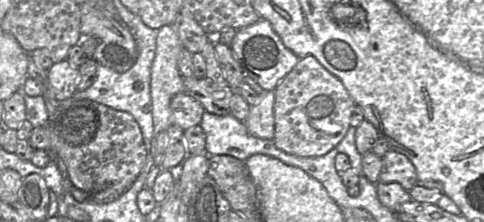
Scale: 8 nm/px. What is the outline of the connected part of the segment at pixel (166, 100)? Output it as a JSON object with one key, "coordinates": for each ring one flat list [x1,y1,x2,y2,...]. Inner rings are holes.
{"coordinates":[[165,25,158,29,150,82,155,134,166,132,172,125,171,99,184,90,184,78,178,68,178,60,183,48,172,25]]}

